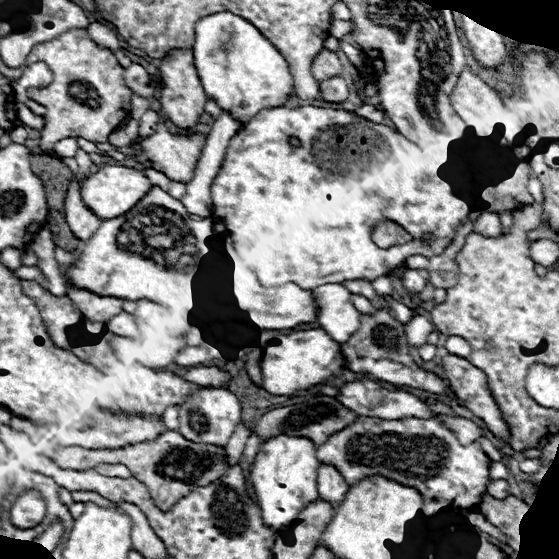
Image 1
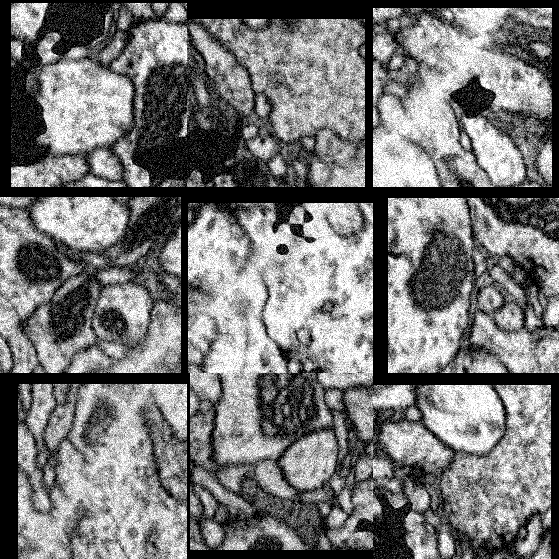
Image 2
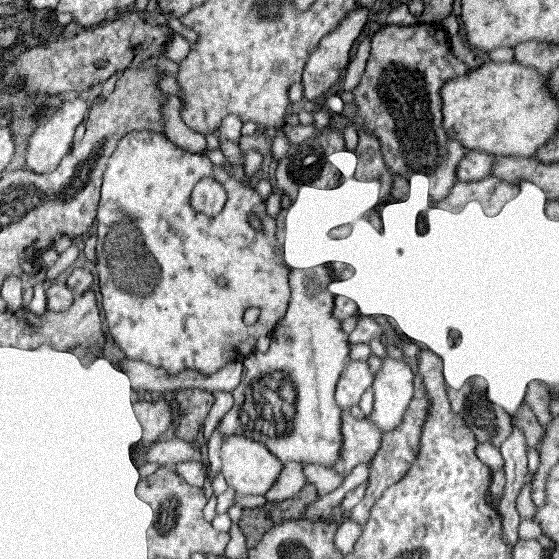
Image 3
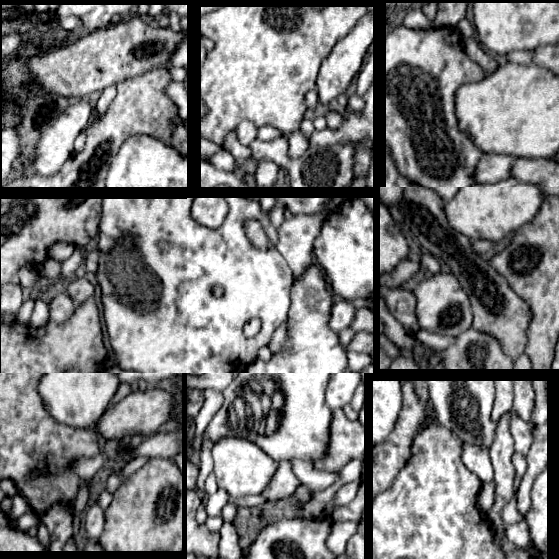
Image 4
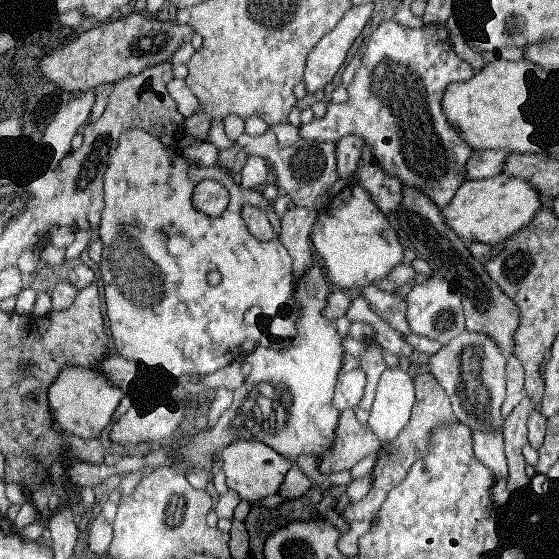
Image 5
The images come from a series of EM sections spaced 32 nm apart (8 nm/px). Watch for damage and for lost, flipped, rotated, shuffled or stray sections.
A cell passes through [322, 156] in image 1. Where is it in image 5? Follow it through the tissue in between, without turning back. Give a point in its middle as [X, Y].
[157, 251]

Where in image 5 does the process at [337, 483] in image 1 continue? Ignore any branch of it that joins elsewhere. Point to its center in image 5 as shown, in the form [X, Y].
[483, 164]

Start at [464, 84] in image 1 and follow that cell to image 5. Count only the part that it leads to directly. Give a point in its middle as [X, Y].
[56, 138]

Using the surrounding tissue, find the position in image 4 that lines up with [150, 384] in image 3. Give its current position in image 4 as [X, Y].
[145, 375]

